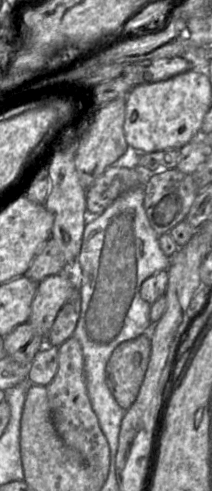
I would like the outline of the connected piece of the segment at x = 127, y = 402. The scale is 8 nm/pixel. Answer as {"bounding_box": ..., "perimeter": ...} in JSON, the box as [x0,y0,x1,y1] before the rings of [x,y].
{"bounding_box":[106,332,150,411],"perimeter":[[[149,332],[118,345],[106,365],[107,385],[119,406],[126,411],[138,396],[150,352]]]}

